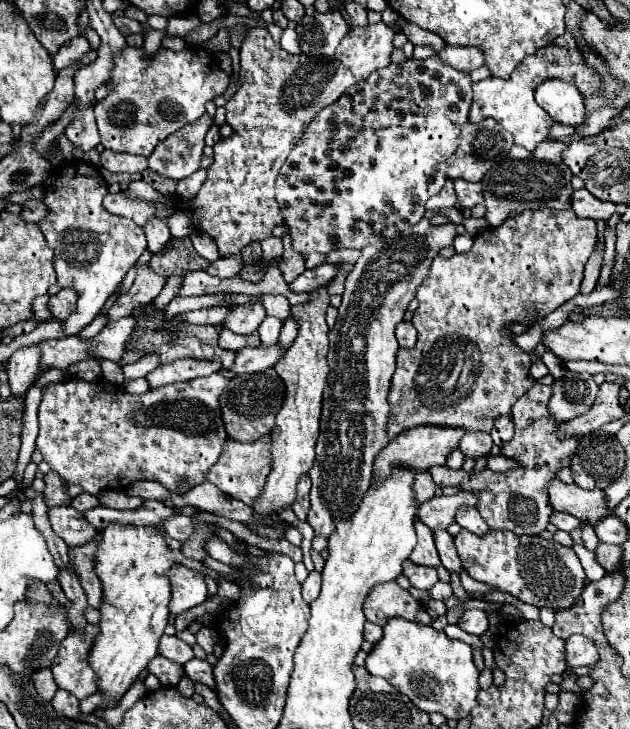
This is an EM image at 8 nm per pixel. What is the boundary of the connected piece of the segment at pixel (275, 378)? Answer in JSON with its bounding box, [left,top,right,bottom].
[220,368,286,444]

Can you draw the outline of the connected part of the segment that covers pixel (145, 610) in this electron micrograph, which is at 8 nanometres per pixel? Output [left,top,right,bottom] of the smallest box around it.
[90,522,176,698]

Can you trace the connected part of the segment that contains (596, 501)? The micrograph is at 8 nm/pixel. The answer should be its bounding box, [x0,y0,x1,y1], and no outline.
[548,478,610,524]

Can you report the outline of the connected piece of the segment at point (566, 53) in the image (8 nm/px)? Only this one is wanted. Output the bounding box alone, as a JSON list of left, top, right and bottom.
[468,32,600,150]

